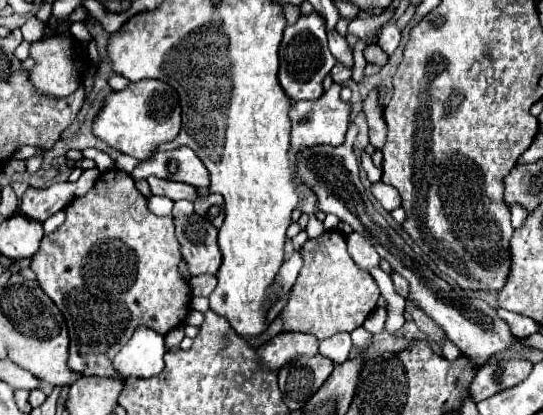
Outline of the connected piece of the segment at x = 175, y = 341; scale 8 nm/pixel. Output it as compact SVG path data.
M181 325L165 335L165 345L168 347L168 349L171 349L172 347L178 347L184 337L184 326Z

